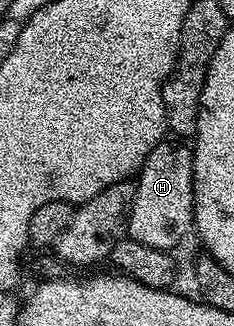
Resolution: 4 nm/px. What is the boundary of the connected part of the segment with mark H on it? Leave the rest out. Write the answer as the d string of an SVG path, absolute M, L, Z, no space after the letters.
M185 141L169 142L155 145L135 176L137 188L129 210L127 235L143 245L151 245L151 249L172 252L194 230L193 148Z

